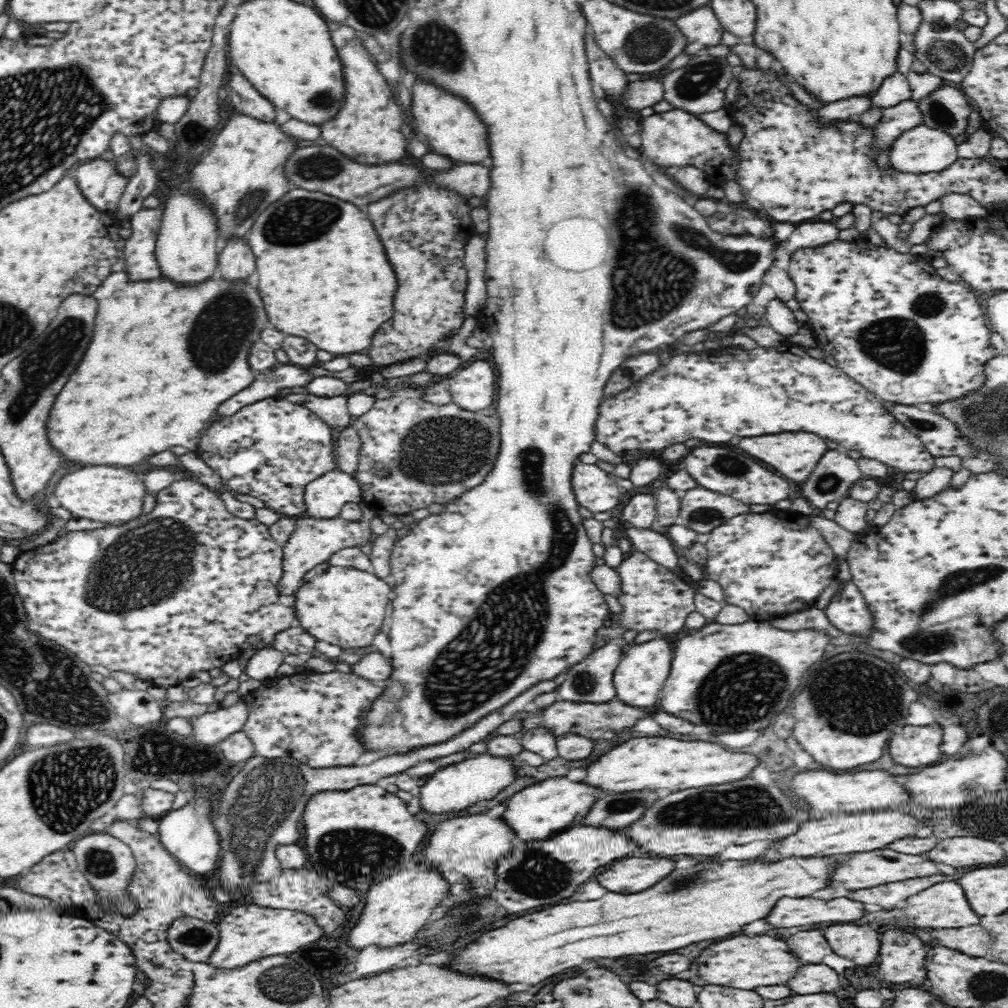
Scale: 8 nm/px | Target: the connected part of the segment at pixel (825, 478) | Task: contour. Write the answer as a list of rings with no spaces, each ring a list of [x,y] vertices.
[[[828,449],[814,472],[802,482],[803,498],[824,509],[828,502],[848,496],[852,485],[862,479],[862,473],[857,460],[848,457],[843,449]]]

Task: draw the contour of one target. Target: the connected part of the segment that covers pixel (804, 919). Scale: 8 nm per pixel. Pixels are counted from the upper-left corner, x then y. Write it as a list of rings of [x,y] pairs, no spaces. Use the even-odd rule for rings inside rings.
[[[780,898],[776,902],[776,908],[772,908],[772,914],[766,916],[764,922],[768,922],[774,928],[792,928],[792,926],[806,926],[806,924],[820,924],[820,922],[852,922],[864,916],[864,904],[848,900],[848,898],[834,898],[834,900],[818,900],[818,898]]]

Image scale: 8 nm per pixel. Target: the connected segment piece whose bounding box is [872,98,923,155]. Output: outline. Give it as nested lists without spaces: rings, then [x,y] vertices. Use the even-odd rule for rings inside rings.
[[[903,100],[896,106],[885,108],[882,118],[872,128],[874,140],[872,140],[872,153],[879,154],[889,148],[900,134],[923,124],[923,114],[919,109],[919,101]]]

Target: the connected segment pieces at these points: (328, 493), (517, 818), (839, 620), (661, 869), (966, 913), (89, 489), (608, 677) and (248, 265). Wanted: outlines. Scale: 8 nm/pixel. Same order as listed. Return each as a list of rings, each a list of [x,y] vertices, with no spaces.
[[[334,469],[305,486],[306,514],[315,519],[333,519],[339,516],[346,502],[362,503],[360,483],[342,471]]]
[[[563,777],[550,778],[513,794],[500,817],[506,821],[506,825],[510,825],[517,841],[546,840],[580,822],[600,796],[602,790],[594,790],[594,786],[571,782]]]
[[[845,581],[838,586],[836,594],[830,599],[822,612],[836,628],[843,632],[866,636],[870,632],[870,626],[872,626],[872,616],[870,616],[868,606],[869,602],[862,597],[860,589],[852,581]]]
[[[639,854],[626,856],[609,865],[609,869],[598,876],[598,883],[616,893],[642,892],[666,878],[675,868],[674,860],[676,858]]]
[[[940,882],[906,898],[904,912],[916,928],[964,928],[980,922],[958,882]]]
[[[87,466],[70,470],[59,479],[54,494],[61,507],[69,510],[73,518],[88,518],[104,524],[123,526],[125,522],[138,518],[144,510],[147,490],[144,481],[126,468],[110,466]]]
[[[616,641],[607,642],[600,648],[594,649],[574,666],[571,666],[567,670],[566,680],[555,688],[559,698],[579,703],[604,703],[610,701],[617,694],[613,678],[624,649],[625,647]]]
[[[229,240],[219,255],[220,276],[228,280],[246,280],[254,270],[256,258],[244,240]]]

